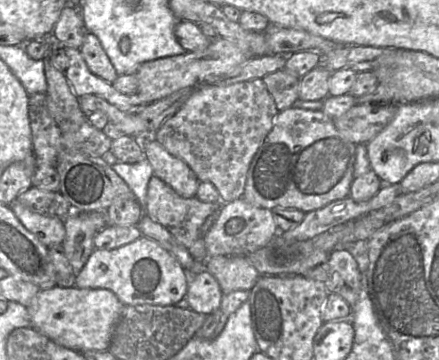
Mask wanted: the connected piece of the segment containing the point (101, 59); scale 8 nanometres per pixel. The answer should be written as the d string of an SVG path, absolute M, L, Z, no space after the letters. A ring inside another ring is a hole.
M86 32L79 51L91 73L110 84L116 80L118 75L96 36Z

